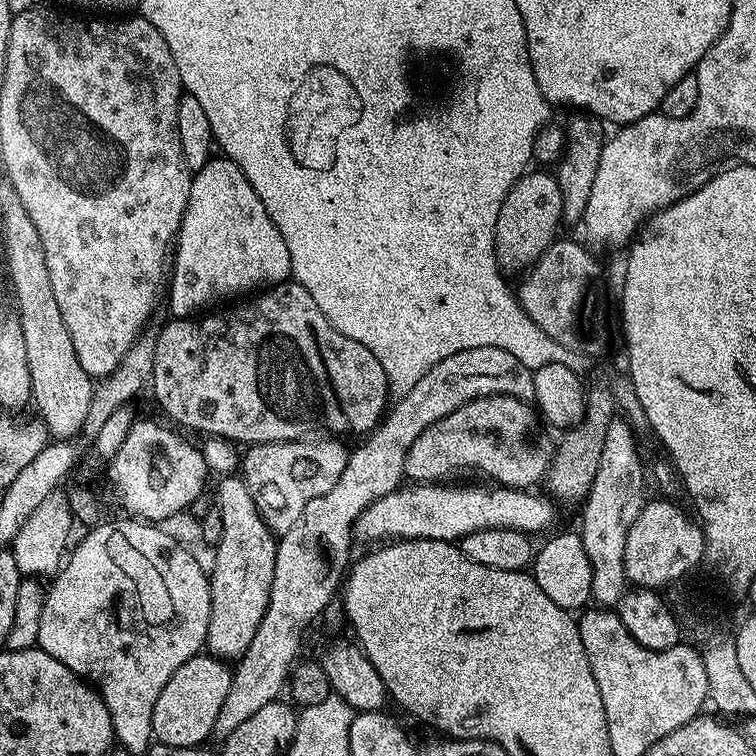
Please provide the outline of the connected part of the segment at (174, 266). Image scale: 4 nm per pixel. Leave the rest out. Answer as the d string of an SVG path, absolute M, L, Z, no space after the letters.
M213 158L206 162L206 166L195 169L188 205L174 241L174 259L170 264L166 304L168 300L171 315L176 318L195 317L216 306L211 304L216 304L227 296L243 297L265 286L285 283L291 274L290 250L286 250L286 242L282 234L278 234L278 226L274 226L270 214L266 214L262 198L258 198L258 194L254 194L254 186L246 182L246 174L242 174L235 162L227 158Z

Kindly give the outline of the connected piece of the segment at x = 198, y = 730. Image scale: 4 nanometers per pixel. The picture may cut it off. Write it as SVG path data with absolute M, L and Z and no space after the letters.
M201 654L182 662L174 670L174 678L162 686L158 702L152 711L152 735L159 743L175 748L194 748L205 743L207 736L214 733L214 722L218 722L218 710L226 702L230 691L232 668L225 661L211 655Z

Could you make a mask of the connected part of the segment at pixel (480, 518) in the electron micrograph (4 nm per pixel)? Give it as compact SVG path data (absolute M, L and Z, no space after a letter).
M412 482L407 486L396 488L390 494L378 498L356 519L354 536L360 540L380 540L376 542L395 542L397 540L446 540L459 542L466 534L474 534L474 530L487 528L509 528L519 532L537 534L547 533L556 520L557 505L547 495L539 496L536 490L521 490L503 486L488 486L492 488L447 488L444 482Z

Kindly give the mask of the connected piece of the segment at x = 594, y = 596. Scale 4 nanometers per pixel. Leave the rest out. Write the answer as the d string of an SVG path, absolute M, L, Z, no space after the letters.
M613 418L606 426L606 442L602 442L602 458L598 458L598 474L594 474L591 490L582 501L584 509L580 512L578 531L582 538L584 553L588 559L588 570L592 573L590 586L591 599L600 606L615 606L626 591L626 577L624 575L624 550L626 548L626 534L634 518L644 509L644 476L646 480L646 466L640 462L640 452L636 449L637 433L631 424L624 418Z

